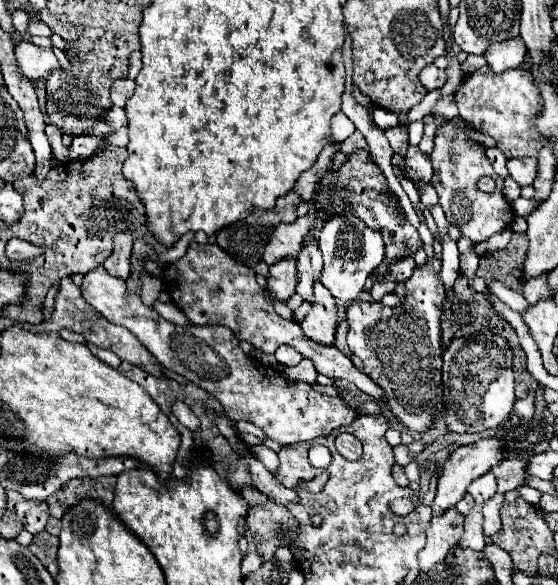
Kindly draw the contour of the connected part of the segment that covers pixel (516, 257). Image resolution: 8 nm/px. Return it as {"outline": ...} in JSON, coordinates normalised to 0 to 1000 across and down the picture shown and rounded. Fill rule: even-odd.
{"outline":[[[918,398],[914,415],[885,432],[860,439],[857,474],[892,477],[921,497],[935,497],[935,446],[946,426],[943,398]]]}

